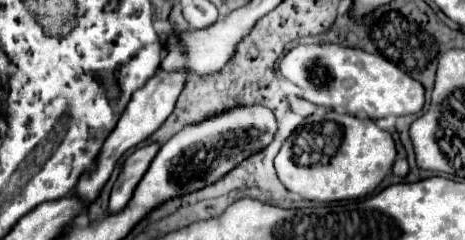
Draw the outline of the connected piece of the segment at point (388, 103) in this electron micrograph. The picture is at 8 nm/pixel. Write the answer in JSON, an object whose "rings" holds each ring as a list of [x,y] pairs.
{"rings":[[[299,44],[283,56],[279,72],[301,88],[303,100],[327,108],[345,108],[349,114],[361,119],[417,114],[425,104],[423,86],[395,64],[389,64],[381,56],[341,44]]]}

